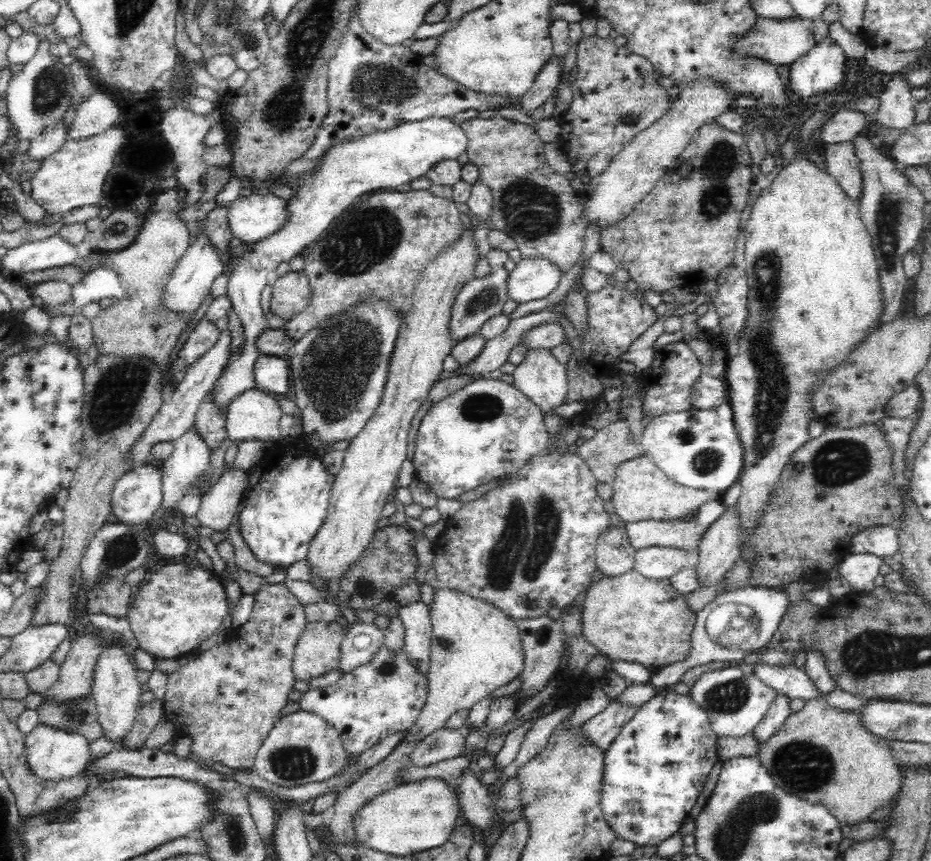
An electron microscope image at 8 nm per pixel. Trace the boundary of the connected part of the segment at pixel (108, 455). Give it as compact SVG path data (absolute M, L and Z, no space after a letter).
M106 354L90 362L84 370L84 450L82 462L70 484L70 496L64 506L64 540L60 556L50 564L50 574L42 584L42 594L36 604L30 628L38 626L68 626L72 614L72 584L74 570L82 564L84 554L112 514L112 490L120 478L132 472L134 444L148 432L152 418L164 404L164 366L156 364L148 356L116 356Z

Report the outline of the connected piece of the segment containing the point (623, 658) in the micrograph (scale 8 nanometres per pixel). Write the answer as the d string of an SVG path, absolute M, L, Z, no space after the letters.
M638 570L622 576L604 576L588 588L582 604L582 638L594 646L600 656L614 662L642 664L658 672L668 664L682 662L690 654L690 636L696 626L696 614L688 608L686 596L670 580L650 580Z

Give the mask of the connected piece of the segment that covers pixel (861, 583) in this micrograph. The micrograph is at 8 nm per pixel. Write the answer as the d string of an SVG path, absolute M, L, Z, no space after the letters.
M848 554L836 568L838 574L850 582L852 590L858 594L870 594L876 586L874 586L874 578L880 574L882 566L882 558L874 556L874 554Z

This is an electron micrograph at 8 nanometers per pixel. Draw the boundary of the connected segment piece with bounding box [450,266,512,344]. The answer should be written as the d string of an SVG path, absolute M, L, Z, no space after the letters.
M502 266L502 268L494 268L494 272L488 274L486 278L476 278L468 286L462 286L462 290L456 296L456 302L452 306L450 334L452 334L454 344L458 344L470 336L476 336L492 316L502 314L502 306L510 300L510 278L512 278L512 274L506 272L506 268Z

